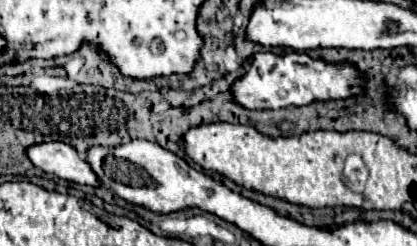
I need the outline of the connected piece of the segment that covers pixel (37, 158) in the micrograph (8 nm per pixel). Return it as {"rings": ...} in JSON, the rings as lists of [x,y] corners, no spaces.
{"rings":[[[41,143],[27,149],[27,155],[35,167],[45,173],[57,175],[65,181],[73,181],[79,185],[101,187],[99,177],[93,173],[91,165],[79,157],[79,153],[65,143]]]}

